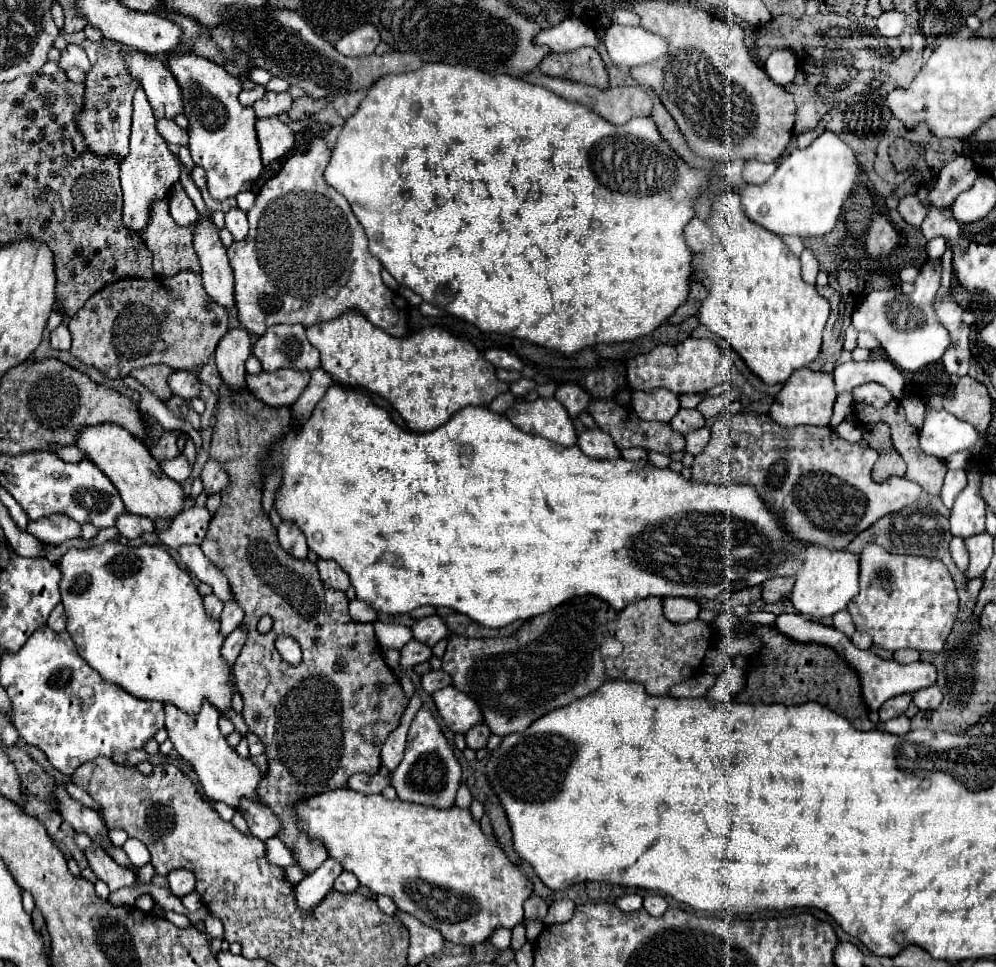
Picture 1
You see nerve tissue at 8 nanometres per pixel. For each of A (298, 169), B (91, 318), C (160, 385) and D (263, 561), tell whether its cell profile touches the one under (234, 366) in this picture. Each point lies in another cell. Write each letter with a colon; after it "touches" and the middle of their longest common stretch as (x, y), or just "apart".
A: touches (246, 330)
B: touches (218, 342)
C: apart
D: touches (233, 388)

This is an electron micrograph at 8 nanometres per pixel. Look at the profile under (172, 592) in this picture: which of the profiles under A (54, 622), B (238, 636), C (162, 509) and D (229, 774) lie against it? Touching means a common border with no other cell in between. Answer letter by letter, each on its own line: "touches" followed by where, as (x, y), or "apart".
A: touches (64, 614)
B: touches (222, 655)
C: apart
D: touches (199, 708)

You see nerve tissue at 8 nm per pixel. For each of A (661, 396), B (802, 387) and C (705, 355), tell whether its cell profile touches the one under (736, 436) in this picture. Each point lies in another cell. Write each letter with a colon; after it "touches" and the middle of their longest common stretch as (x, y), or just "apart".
A: apart
B: touches (796, 425)
C: apart

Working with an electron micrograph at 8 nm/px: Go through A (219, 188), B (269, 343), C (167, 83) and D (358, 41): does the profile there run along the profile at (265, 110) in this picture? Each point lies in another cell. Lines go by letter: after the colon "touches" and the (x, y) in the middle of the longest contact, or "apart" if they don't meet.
A: touches (254, 112)
B: apart
C: apart
D: apart

